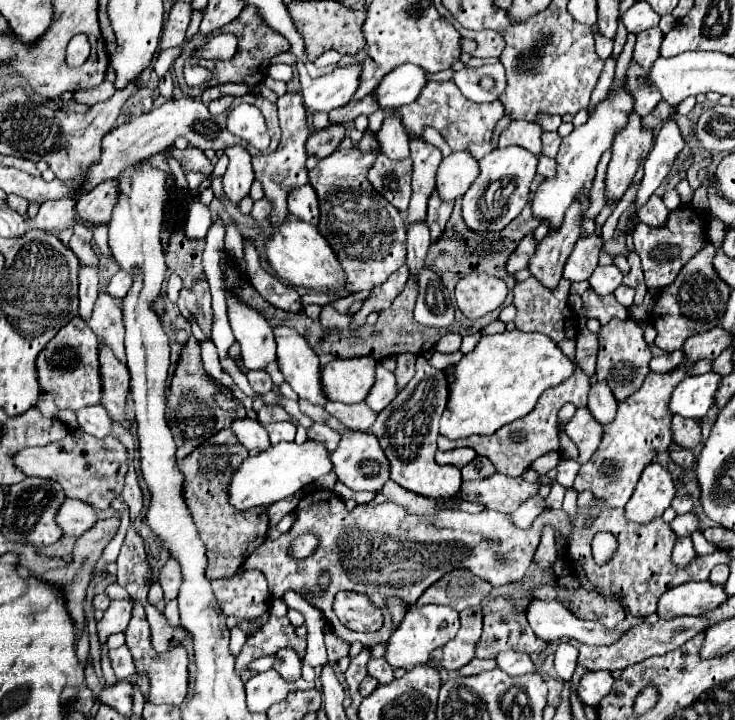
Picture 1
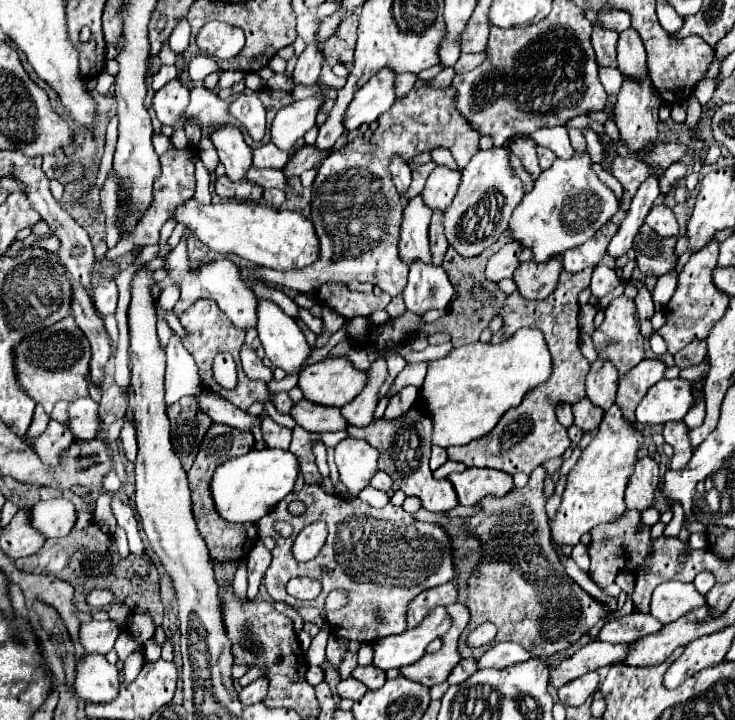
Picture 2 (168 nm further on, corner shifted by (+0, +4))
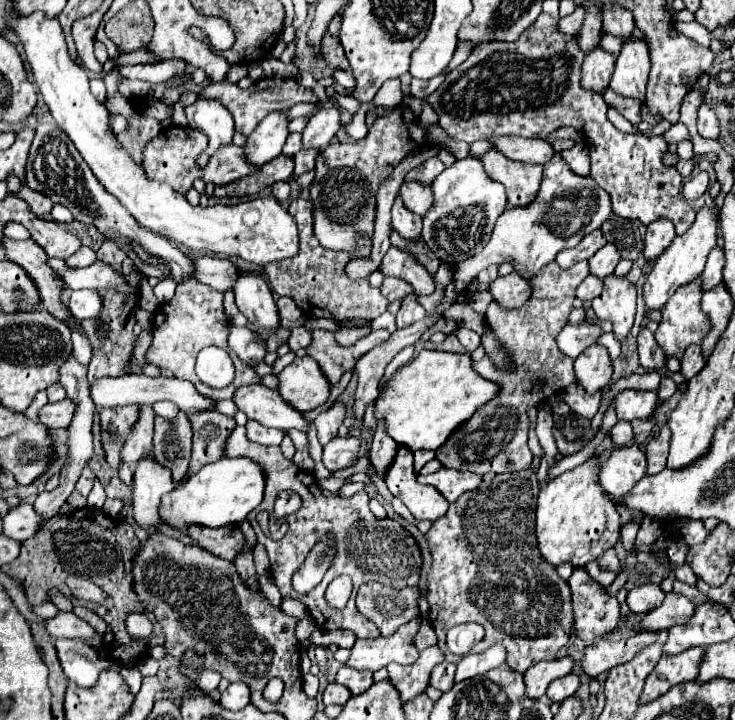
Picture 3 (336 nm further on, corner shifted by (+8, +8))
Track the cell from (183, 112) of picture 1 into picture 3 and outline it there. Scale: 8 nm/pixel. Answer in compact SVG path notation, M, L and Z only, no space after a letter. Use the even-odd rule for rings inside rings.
M265 77L265 79L259 79L255 81L249 89L241 89L237 85L231 85L227 81L219 81L219 83L211 83L207 87L201 89L199 97L205 97L205 99L217 99L219 103L223 103L229 113L233 115L235 130L239 133L243 133L245 137L253 133L253 129L257 127L259 123L269 111L273 109L289 109L297 103L315 103L315 93L311 89L305 89L301 87L295 79L275 79L275 77Z

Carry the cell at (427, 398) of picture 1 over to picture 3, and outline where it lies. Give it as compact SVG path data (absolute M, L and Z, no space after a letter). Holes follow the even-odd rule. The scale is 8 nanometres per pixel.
M405 445L397 447L395 459L385 471L385 483L389 491L399 497L417 521L439 519L445 515L449 501L431 485L421 485L413 471L413 451Z

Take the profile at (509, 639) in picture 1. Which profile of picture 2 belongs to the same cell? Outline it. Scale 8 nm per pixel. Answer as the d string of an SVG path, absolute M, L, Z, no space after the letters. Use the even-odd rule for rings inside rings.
M539 465L531 475L529 483L523 489L511 491L511 495L505 495L503 499L495 499L495 495L487 495L483 503L479 505L479 511L465 521L467 533L475 535L481 543L481 557L477 563L477 573L467 579L467 609L469 609L469 625L463 629L459 637L459 655L471 657L471 649L465 645L467 635L479 627L485 621L491 621L497 625L497 637L499 641L515 641L523 649L531 653L531 657L549 657L553 653L559 653L567 649L567 645L573 645L581 639L597 621L607 619L609 611L591 599L573 579L567 577L565 567L553 549L551 543L551 531L549 531L549 519L545 513L545 493L543 493L543 477L545 469Z

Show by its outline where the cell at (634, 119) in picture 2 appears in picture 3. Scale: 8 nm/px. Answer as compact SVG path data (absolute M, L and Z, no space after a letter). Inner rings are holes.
M635 39L621 47L615 63L613 79L609 87L621 97L635 97L645 103L647 75L649 75L649 55L643 39Z

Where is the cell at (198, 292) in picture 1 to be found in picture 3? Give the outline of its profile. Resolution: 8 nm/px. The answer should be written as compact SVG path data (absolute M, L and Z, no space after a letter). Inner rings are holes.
M199 281L183 283L183 287L177 287L175 297L169 303L159 305L153 315L153 343L151 343L151 349L147 351L147 361L157 367L173 371L176 378L191 381L199 393L207 395L215 401L233 399L235 391L241 385L261 383L261 377L255 373L253 367L245 367L245 363L241 363L239 357L227 347L229 329L231 329L231 325L229 325L229 319L223 309L223 293L215 291L213 287L207 287L205 283L199 283ZM207 345L217 345L217 347L225 349L235 363L235 381L225 389L207 387L196 375L197 353L199 353L199 349L203 349Z

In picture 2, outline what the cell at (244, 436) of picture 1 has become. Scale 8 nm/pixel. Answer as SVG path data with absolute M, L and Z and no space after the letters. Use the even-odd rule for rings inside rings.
M197 393L195 399L199 403L199 411L209 415L215 423L223 423L235 429L251 429L251 425L261 425L261 417L247 415L247 411L241 411L223 397Z

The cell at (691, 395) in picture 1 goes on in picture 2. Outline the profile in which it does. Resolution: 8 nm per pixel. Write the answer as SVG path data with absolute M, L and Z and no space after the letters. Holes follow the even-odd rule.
M661 379L647 391L647 395L639 401L635 409L637 423L655 425L655 423L669 423L681 421L689 407L693 405L693 385L691 381L683 379Z

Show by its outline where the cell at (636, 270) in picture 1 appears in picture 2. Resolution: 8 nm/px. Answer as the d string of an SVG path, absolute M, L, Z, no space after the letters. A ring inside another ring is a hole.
M629 279L629 281L639 289L639 293L635 297L635 305L637 305L637 315L639 315L639 323L641 323L641 335L645 339L651 339L651 335L655 333L655 329L651 327L651 317L655 313L651 293L649 293L649 289L641 281L637 281L637 279Z

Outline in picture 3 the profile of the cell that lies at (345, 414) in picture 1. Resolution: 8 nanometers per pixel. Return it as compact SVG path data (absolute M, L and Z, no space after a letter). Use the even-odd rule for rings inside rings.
M265 385L239 387L235 391L233 401L249 419L255 419L267 427L275 427L281 431L287 431L287 429L307 431L309 429L309 421L301 415L301 411L291 407L279 395L279 391L267 389Z

